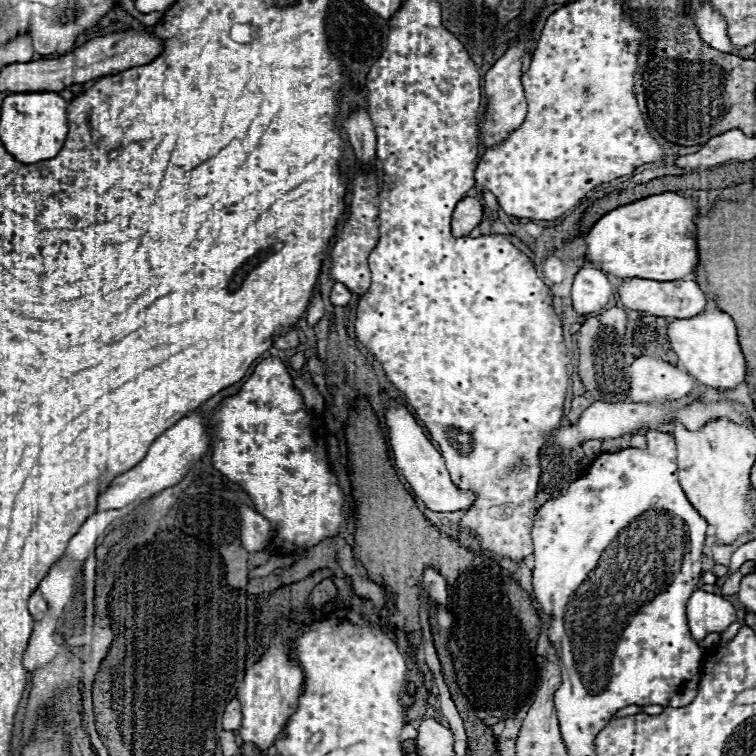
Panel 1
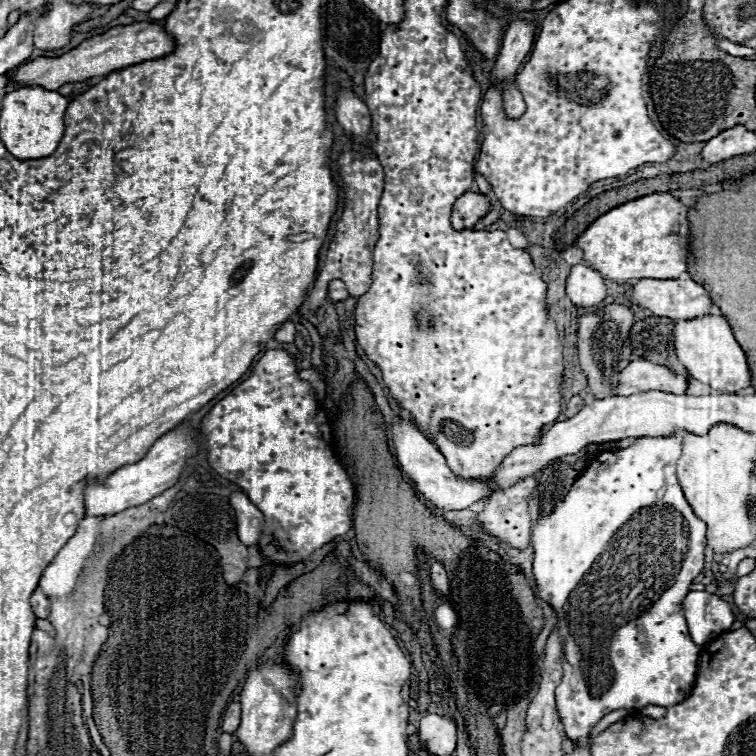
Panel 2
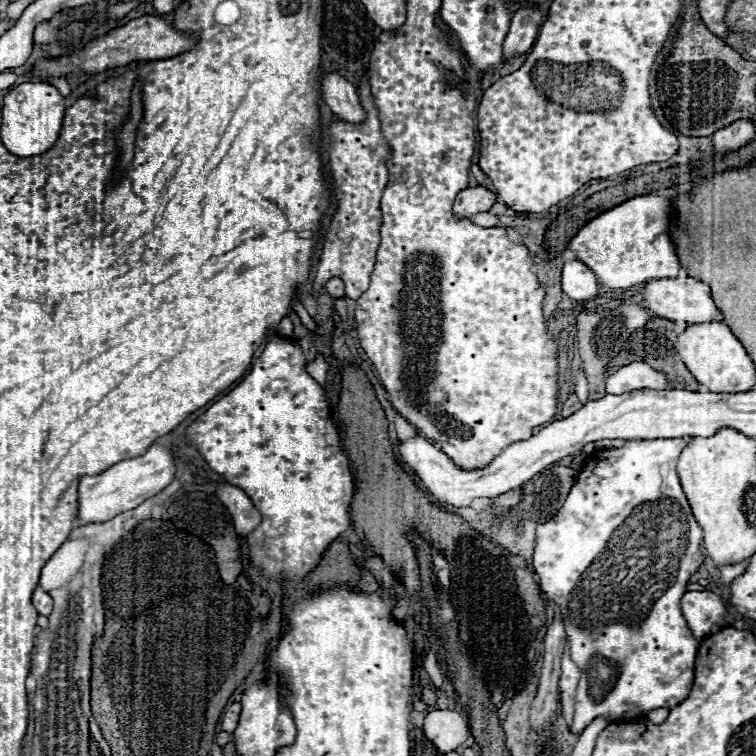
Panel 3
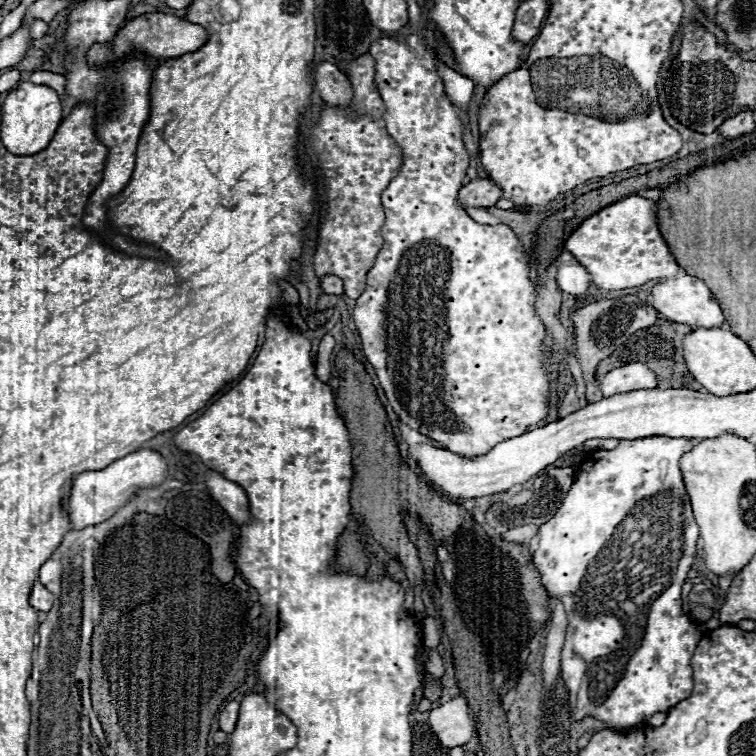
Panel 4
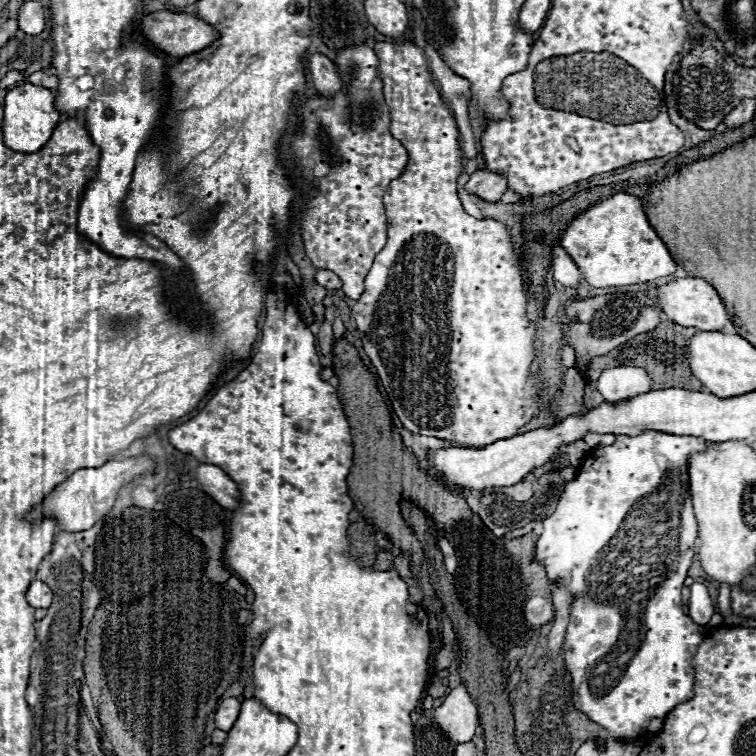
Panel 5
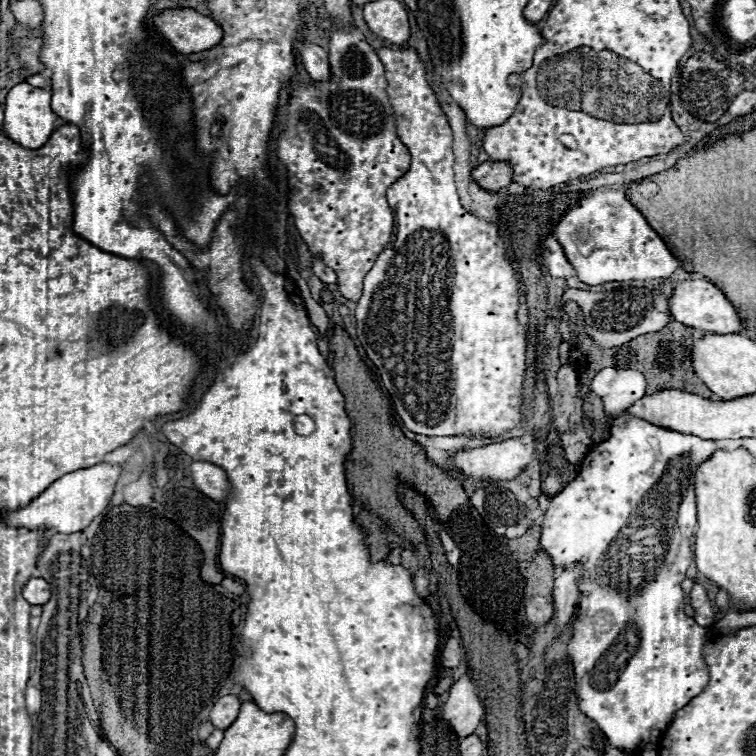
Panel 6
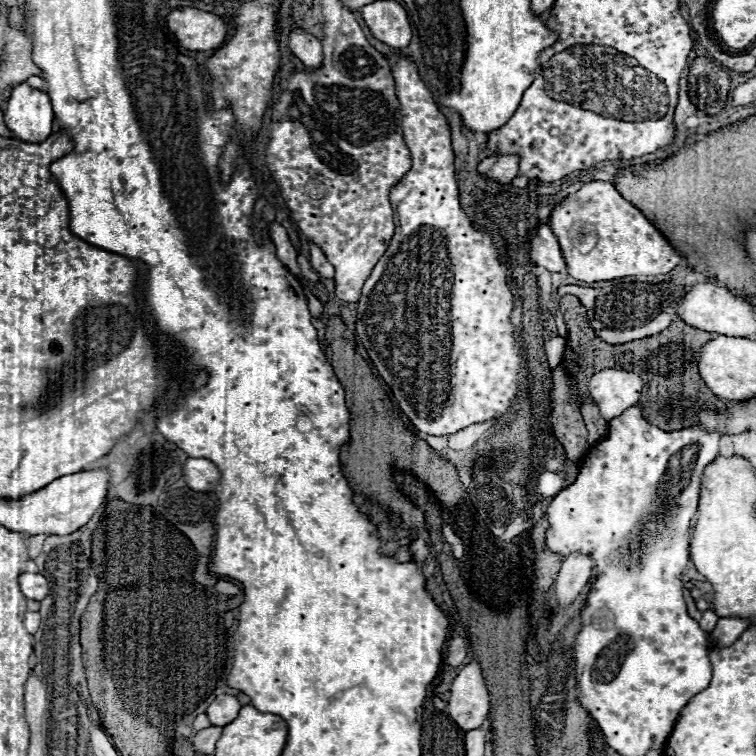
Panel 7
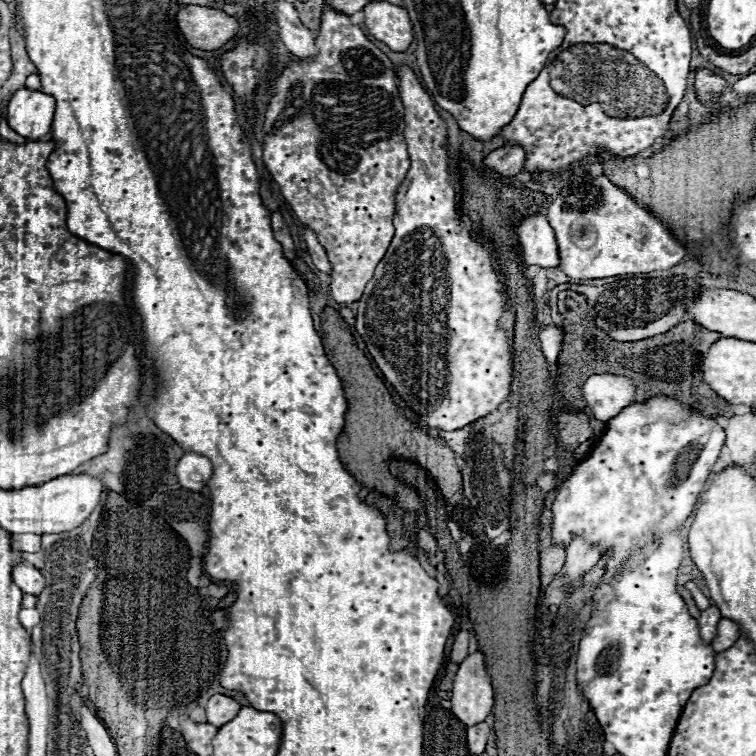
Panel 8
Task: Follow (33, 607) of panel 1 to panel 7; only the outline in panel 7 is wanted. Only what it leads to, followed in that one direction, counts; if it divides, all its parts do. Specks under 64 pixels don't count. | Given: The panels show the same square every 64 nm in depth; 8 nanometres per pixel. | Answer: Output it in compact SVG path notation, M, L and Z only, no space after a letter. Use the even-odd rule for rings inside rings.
M26 572L18 578L20 582L20 588L22 588L22 594L28 598L28 600L36 600L40 602L40 598L46 598L48 596L48 580L42 576L42 574L32 574L32 572Z

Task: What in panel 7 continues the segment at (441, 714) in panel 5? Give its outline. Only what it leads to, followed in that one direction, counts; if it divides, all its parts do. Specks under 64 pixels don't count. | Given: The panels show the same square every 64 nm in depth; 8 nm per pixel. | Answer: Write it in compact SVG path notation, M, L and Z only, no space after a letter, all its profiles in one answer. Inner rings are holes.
M478 662L466 664L452 682L450 700L446 706L448 716L464 730L476 730L488 718L490 698L480 674Z

